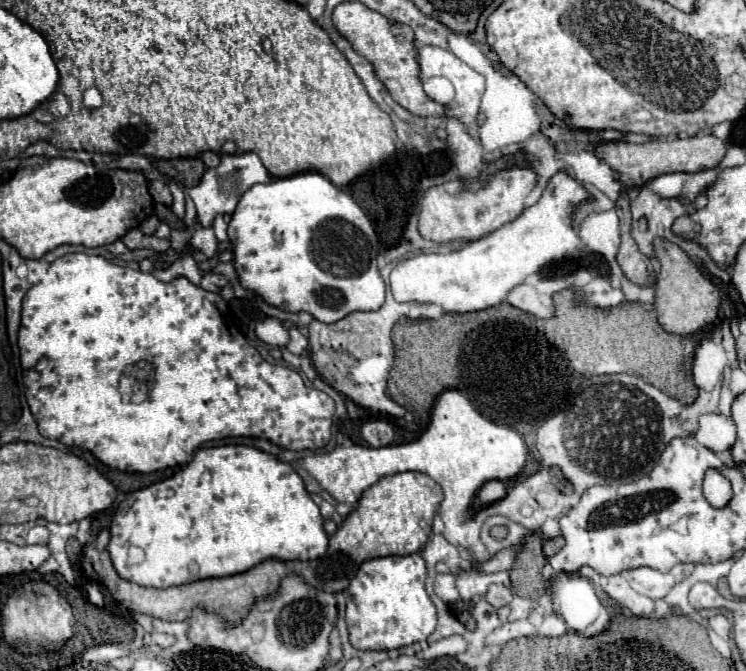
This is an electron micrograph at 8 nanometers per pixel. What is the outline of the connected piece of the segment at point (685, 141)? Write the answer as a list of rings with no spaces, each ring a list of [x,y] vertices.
[[[700,133],[696,137],[674,137],[674,139],[652,139],[650,143],[636,145],[628,141],[620,143],[604,143],[596,149],[596,157],[602,157],[612,169],[618,169],[630,185],[642,185],[642,181],[650,181],[650,177],[658,177],[664,173],[676,173],[676,171],[702,171],[702,169],[714,169],[722,157],[726,155],[726,143],[714,137],[712,133]]]

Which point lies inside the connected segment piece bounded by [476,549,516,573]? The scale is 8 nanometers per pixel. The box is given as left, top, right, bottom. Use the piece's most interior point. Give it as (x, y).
(503, 561)

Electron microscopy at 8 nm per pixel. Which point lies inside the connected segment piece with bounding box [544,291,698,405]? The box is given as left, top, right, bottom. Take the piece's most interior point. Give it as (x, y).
(626, 339)

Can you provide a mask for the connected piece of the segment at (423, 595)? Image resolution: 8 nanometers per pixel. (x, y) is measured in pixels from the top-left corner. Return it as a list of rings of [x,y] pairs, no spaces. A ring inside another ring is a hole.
[[[420,553],[364,561],[344,591],[350,643],[358,649],[386,651],[424,641],[436,627],[436,609],[424,589],[424,583],[426,563]]]

